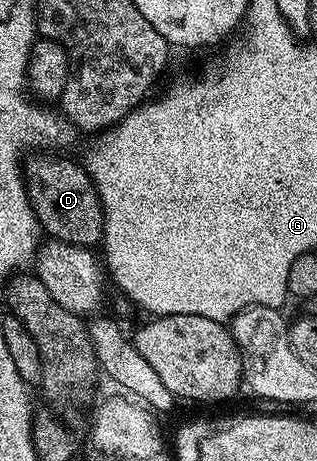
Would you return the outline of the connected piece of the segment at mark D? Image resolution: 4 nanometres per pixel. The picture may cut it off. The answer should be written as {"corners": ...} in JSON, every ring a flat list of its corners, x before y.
{"corners":[[35,154,24,165,27,195,38,218,38,226,51,239,87,249,97,248,102,241,102,207,90,175,79,162,76,164,52,155,55,154]]}

